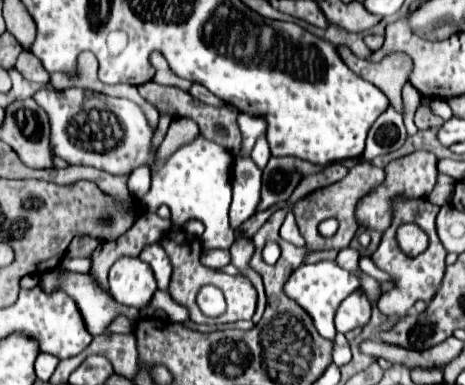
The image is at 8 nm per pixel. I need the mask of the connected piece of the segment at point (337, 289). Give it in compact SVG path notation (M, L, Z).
M322 260L316 264L302 264L300 268L294 270L290 280L284 286L284 294L294 300L306 314L312 318L318 334L322 338L334 340L336 338L336 328L334 328L334 310L336 306L356 290L360 290L360 272L348 272L338 266L336 260Z

